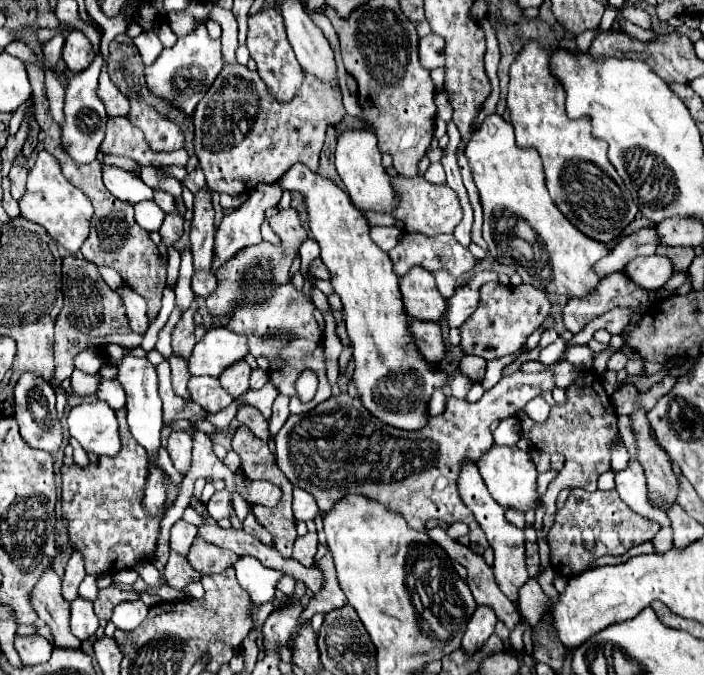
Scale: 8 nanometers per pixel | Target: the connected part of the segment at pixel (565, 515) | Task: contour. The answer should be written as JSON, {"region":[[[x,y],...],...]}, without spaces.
{"region":[[[573,489],[565,501],[565,505],[557,511],[555,523],[549,529],[547,543],[551,549],[551,567],[557,575],[575,577],[595,563],[595,559],[603,555],[623,555],[631,547],[651,541],[657,531],[659,523],[645,519],[637,513],[633,513],[619,497],[615,489],[611,491],[583,491]]]}

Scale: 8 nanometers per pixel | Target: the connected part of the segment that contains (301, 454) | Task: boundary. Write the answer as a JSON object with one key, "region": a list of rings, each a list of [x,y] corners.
{"region":[[[515,371],[485,391],[475,403],[447,397],[445,411],[437,417],[429,415],[427,425],[419,431],[403,431],[381,423],[359,399],[351,399],[349,395],[339,395],[337,399],[329,397],[303,415],[291,415],[279,429],[273,437],[277,443],[277,465],[293,485],[317,499],[321,511],[331,509],[331,505],[347,493],[359,493],[399,511],[417,531],[425,531],[429,519],[449,525],[457,521],[467,523],[471,539],[469,549],[483,555],[489,543],[457,493],[459,463],[465,457],[479,461],[493,445],[493,433],[489,429],[493,421],[511,417],[543,389],[551,391],[553,387],[551,373]]]}

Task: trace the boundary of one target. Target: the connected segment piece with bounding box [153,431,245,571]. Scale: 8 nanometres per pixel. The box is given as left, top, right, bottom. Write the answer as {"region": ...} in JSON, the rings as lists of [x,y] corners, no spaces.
{"region":[[[195,431],[195,435],[193,435],[193,465],[191,465],[191,471],[183,478],[177,501],[173,503],[171,509],[167,509],[165,517],[161,519],[161,537],[159,537],[159,541],[157,541],[157,553],[155,553],[155,557],[153,557],[153,565],[155,565],[159,571],[163,571],[165,563],[167,563],[167,559],[169,559],[169,529],[171,529],[171,525],[173,525],[177,519],[181,519],[185,507],[189,505],[189,499],[191,499],[194,491],[194,483],[197,479],[205,479],[205,477],[213,477],[213,479],[215,479],[215,477],[221,477],[221,479],[225,479],[227,491],[231,491],[231,493],[237,491],[239,495],[243,495],[243,491],[245,491],[243,481],[241,481],[241,473],[231,473],[231,471],[225,467],[225,463],[219,461],[217,455],[213,453],[213,441],[211,441],[211,437],[207,437],[207,435],[201,433],[201,431]]]}

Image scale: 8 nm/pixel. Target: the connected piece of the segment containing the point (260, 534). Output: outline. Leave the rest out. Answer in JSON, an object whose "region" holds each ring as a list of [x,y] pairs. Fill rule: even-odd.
{"region":[[[245,499],[245,503],[247,503],[247,507],[249,507],[249,513],[247,513],[247,519],[243,519],[243,529],[245,529],[245,533],[249,533],[249,535],[253,535],[253,537],[257,537],[263,545],[267,545],[267,547],[275,547],[273,545],[273,537],[271,537],[271,533],[255,519],[255,513],[253,513],[253,507],[255,507],[255,503],[249,503],[247,499]]]}

